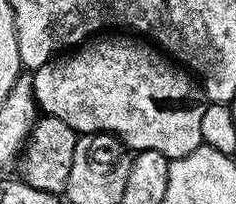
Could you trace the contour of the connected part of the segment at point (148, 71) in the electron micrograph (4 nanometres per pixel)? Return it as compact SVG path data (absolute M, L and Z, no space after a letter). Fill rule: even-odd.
M113 32L108 36L94 37L72 52L62 53L38 70L32 71L38 107L48 117L63 120L63 124L77 131L78 135L94 136L93 134L101 134L106 130L107 133L122 138L133 152L163 152L163 156L171 160L195 152L203 144L201 137L206 103L194 79L178 63L166 57L156 45L137 36L124 38L121 34L124 33Z

